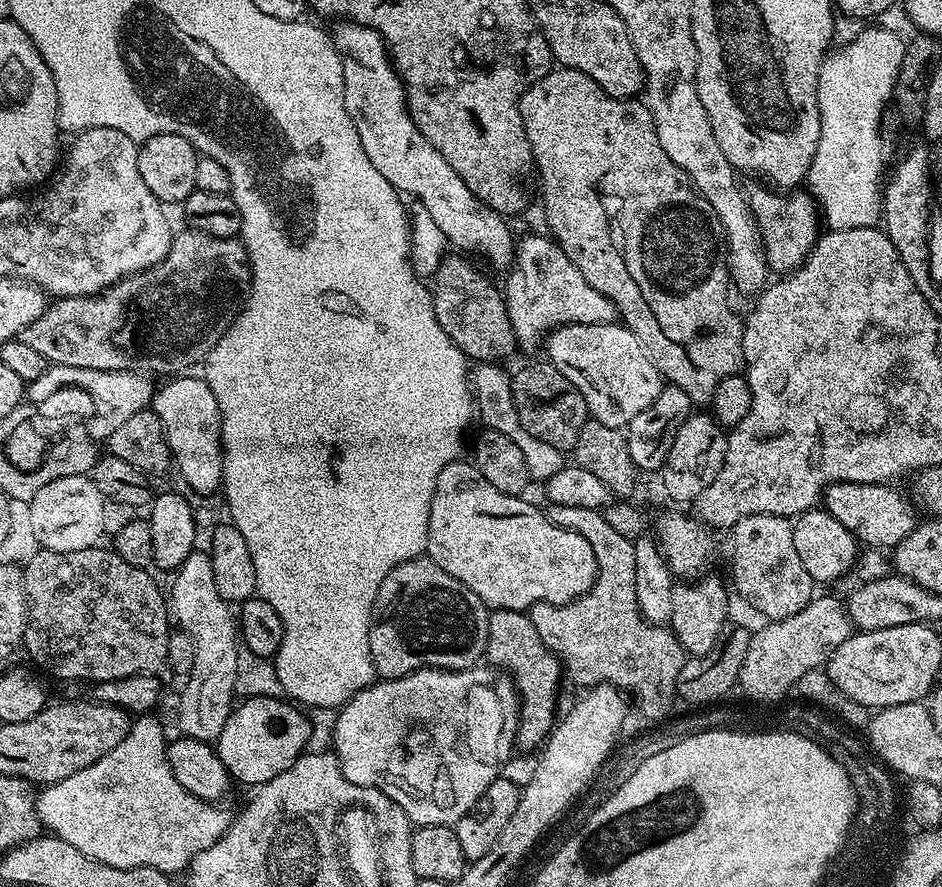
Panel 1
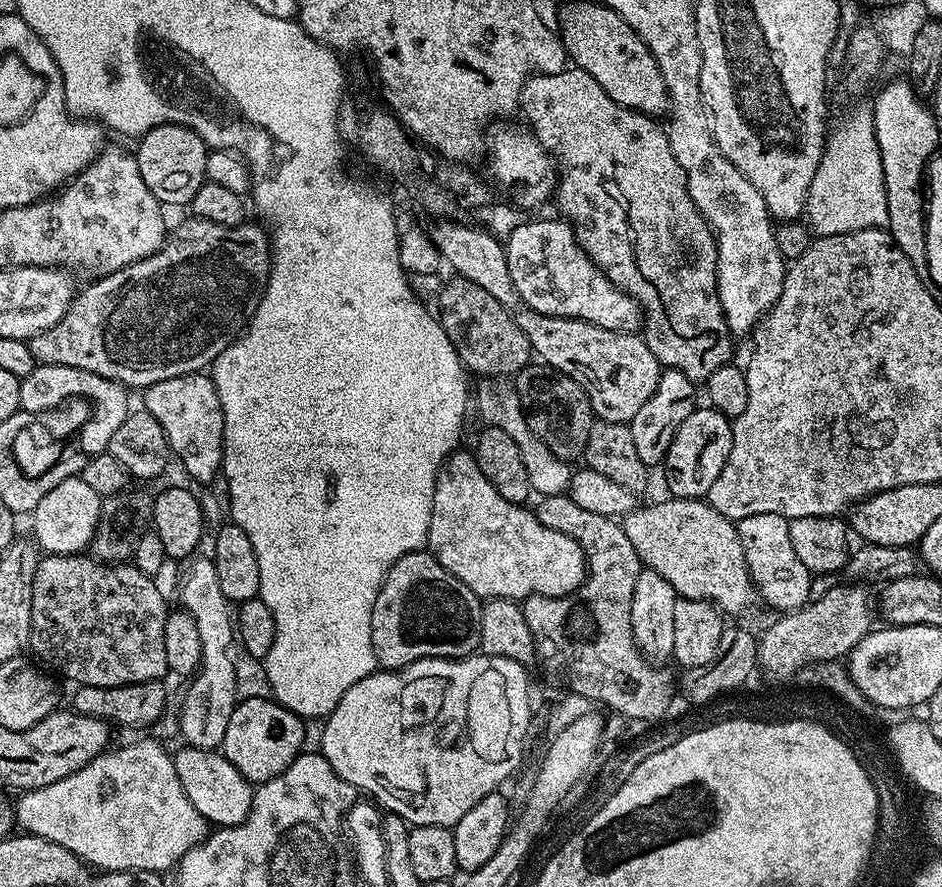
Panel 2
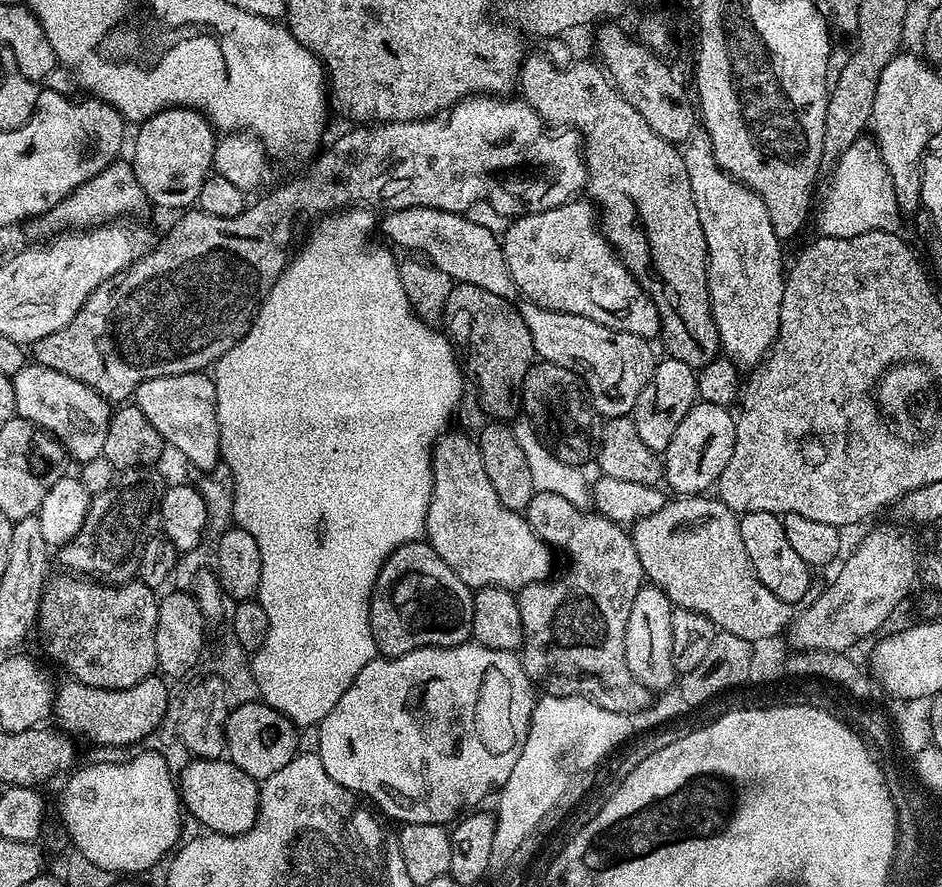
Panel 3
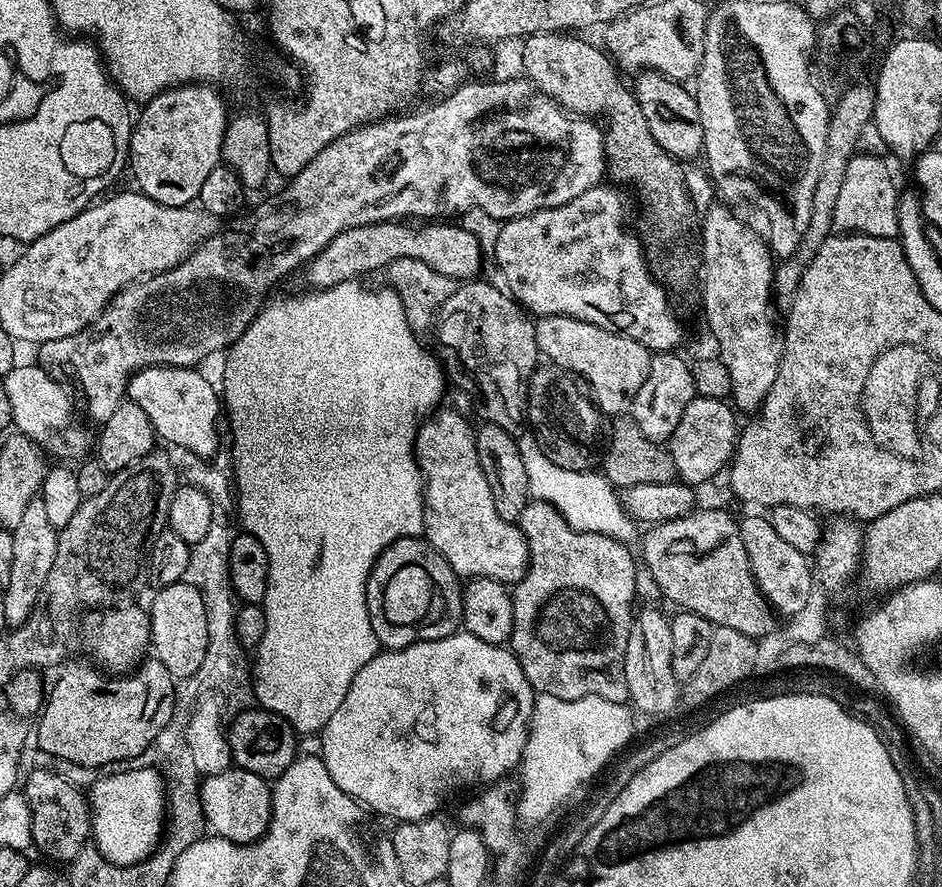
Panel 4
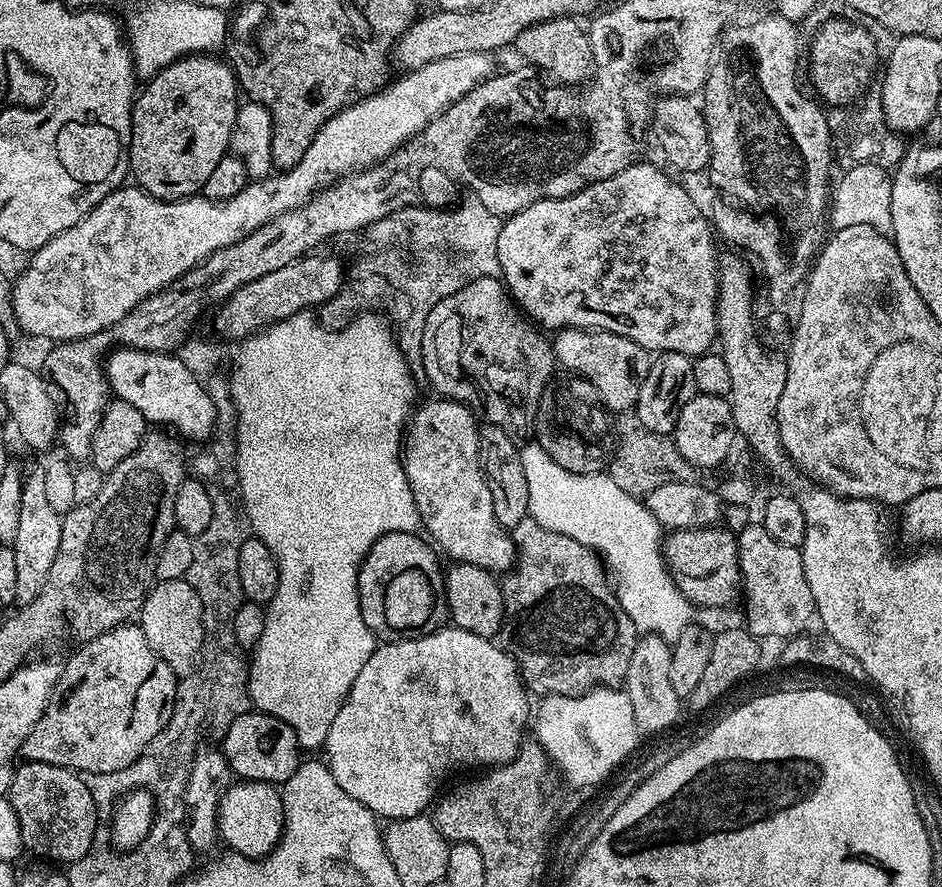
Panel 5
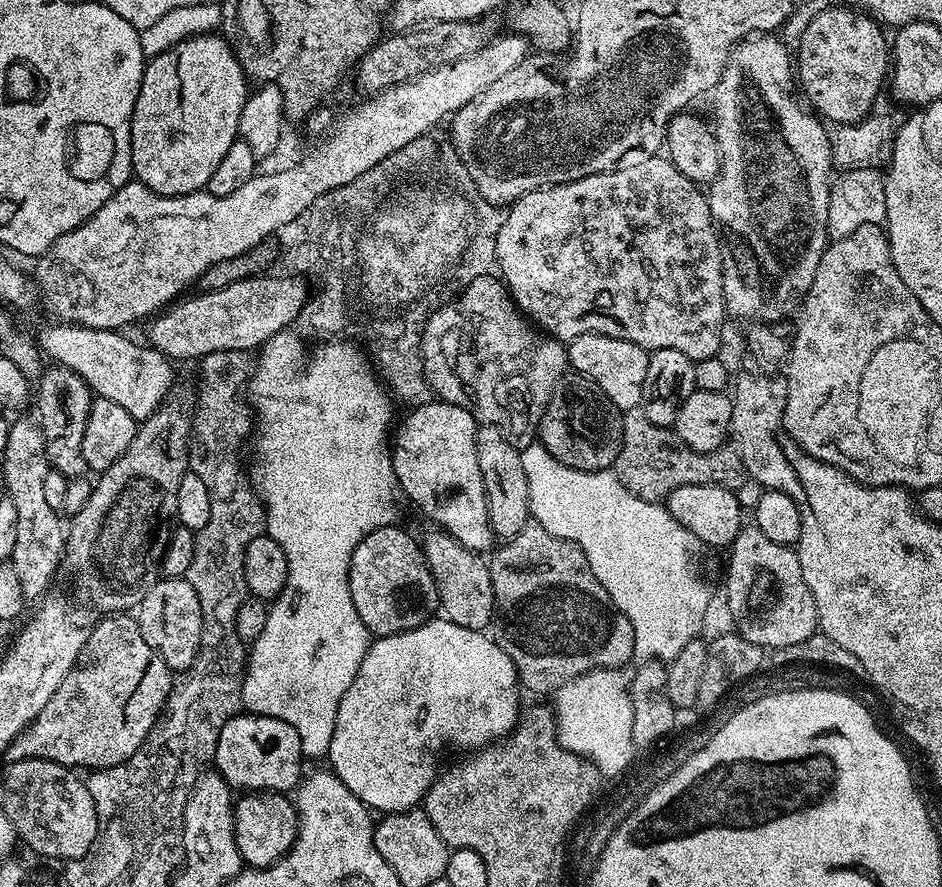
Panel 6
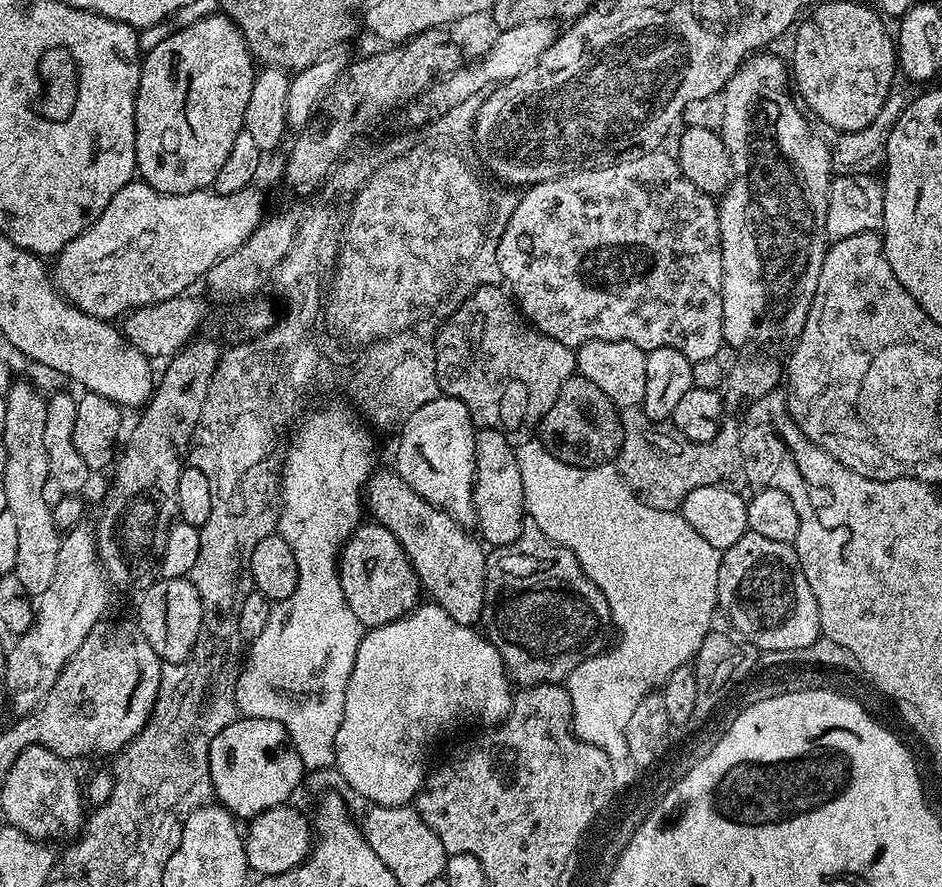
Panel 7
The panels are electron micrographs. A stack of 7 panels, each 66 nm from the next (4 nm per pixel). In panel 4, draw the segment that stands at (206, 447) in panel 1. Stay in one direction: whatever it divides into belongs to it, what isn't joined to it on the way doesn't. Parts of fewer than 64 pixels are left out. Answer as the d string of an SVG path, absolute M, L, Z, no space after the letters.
M144 368L128 377L127 399L133 400L150 418L157 437L165 445L184 446L203 458L212 458L220 444L216 423L222 420L222 396L203 376L190 368Z

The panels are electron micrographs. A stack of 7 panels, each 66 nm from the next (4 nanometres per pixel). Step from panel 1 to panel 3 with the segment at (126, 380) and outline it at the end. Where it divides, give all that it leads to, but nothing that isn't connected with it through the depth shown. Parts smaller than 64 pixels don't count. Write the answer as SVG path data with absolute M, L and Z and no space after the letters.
M35 362L24 363L22 370L11 377L14 406L21 421L29 420L45 432L51 432L63 444L65 453L77 460L77 465L81 466L102 455L106 430L114 411L109 401L86 386L86 382L78 382L78 378L70 378L70 374L50 370L50 366Z

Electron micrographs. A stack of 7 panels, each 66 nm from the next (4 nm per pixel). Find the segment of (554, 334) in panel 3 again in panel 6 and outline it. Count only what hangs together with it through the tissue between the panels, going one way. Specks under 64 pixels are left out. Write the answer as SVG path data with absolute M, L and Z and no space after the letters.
M593 332L574 338L567 345L567 349L571 371L591 380L613 409L641 407L640 399L646 382L649 349L629 340L610 338Z

